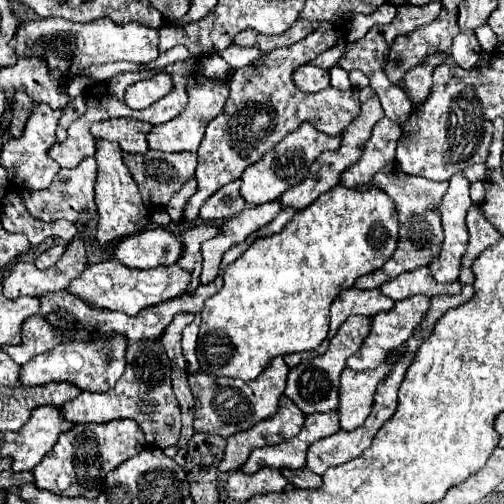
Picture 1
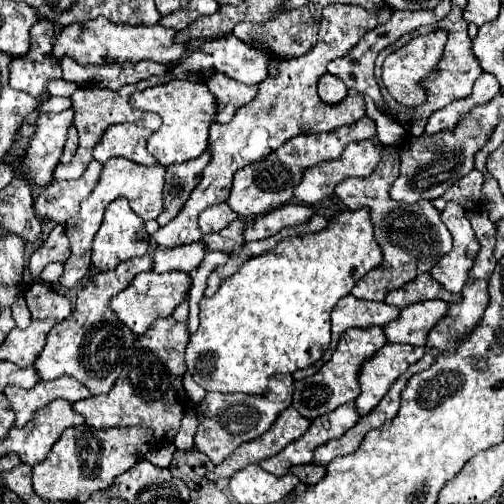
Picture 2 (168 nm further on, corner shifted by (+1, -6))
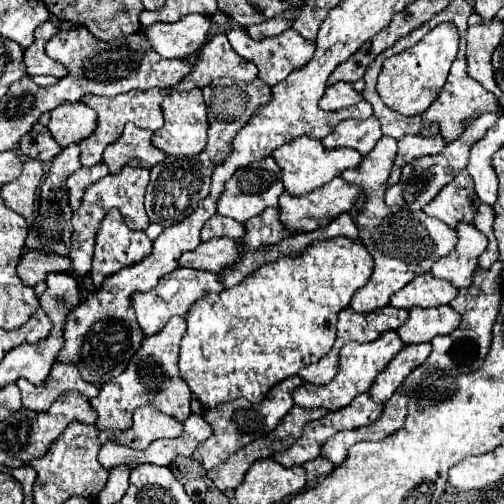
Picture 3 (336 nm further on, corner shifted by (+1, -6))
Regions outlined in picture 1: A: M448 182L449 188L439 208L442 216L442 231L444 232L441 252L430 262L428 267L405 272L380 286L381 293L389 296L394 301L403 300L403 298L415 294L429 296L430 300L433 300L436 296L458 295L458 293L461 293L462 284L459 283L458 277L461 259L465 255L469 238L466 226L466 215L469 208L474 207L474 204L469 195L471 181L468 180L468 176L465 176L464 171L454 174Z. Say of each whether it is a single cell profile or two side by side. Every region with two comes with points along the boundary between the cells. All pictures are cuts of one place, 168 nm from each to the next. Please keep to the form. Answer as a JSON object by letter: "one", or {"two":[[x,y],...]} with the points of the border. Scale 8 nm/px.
{"A":{"two":[[428,266],[429,274],[437,282],[457,281]]}}

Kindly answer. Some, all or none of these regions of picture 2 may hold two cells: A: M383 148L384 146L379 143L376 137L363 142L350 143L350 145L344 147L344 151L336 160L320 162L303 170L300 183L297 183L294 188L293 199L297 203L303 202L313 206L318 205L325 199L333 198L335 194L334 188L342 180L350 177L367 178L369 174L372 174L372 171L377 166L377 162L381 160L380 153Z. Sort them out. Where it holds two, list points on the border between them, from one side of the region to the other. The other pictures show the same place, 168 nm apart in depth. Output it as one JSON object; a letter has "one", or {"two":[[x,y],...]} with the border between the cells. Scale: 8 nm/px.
{"A":"one"}

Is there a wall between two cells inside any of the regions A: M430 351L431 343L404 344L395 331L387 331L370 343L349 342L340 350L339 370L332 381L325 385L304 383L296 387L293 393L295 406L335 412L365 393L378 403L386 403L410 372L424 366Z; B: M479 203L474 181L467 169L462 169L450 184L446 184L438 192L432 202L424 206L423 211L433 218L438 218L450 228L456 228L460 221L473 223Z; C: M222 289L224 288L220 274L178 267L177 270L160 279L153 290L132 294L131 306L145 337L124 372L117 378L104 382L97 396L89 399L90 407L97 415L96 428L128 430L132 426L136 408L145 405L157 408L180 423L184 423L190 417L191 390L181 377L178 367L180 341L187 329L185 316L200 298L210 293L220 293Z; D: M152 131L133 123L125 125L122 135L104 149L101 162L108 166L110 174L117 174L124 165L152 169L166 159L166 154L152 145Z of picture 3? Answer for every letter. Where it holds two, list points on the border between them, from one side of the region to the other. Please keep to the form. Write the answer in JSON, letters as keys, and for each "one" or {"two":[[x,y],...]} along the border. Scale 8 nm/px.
{"A":{"two":[[405,344],[386,367],[375,376],[367,393]]},"B":"one","C":{"two":[[184,317],[173,316],[158,332],[145,336]]},"D":"one"}

